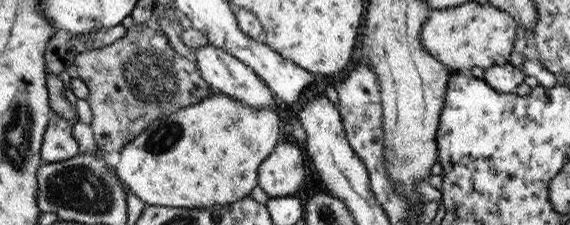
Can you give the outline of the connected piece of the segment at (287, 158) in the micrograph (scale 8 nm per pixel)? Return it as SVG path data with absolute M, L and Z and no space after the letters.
M283 143L258 169L258 186L269 197L294 196L303 183L303 153L299 145Z

